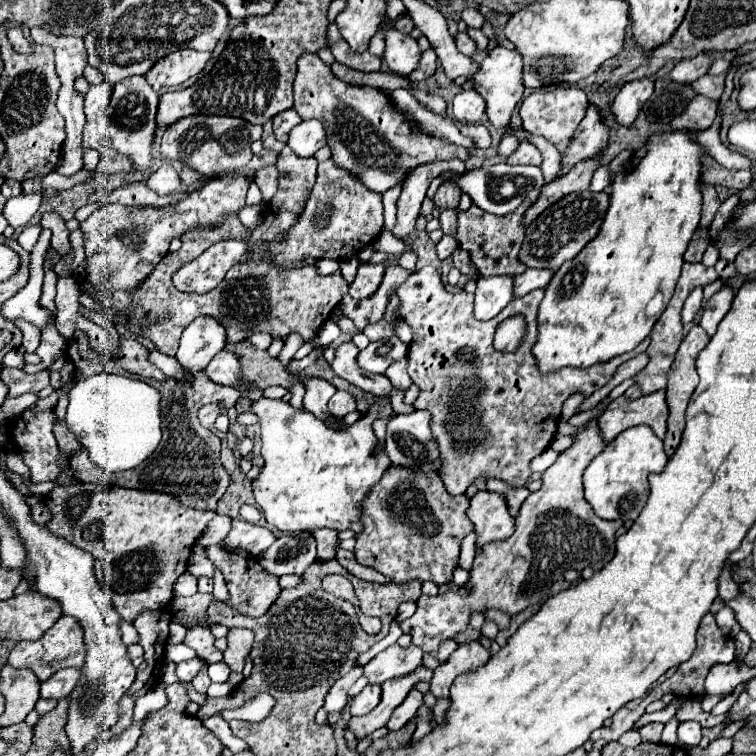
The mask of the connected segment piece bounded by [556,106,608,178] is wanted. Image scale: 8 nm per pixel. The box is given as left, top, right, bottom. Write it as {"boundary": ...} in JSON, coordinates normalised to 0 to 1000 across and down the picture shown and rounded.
{"boundary":[[[780,140],[772,159],[767,161],[754,193],[746,201],[743,220],[735,230],[735,235],[751,230],[765,214],[780,212],[788,204],[794,204],[804,190],[804,169],[796,164],[796,153],[788,140]]]}

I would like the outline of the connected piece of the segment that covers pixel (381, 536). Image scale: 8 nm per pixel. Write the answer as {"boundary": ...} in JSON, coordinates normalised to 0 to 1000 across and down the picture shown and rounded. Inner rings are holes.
{"boundary":[[[516,616],[505,635],[495,640],[487,656],[479,661],[479,701],[471,706],[468,735],[476,746],[489,749],[508,762],[519,765],[521,772],[556,767],[574,770],[577,775],[595,772],[598,757],[606,751],[608,720],[624,704],[624,690],[616,683],[622,661],[616,653],[595,656],[582,632],[566,632],[563,627],[545,627],[534,616]]]}

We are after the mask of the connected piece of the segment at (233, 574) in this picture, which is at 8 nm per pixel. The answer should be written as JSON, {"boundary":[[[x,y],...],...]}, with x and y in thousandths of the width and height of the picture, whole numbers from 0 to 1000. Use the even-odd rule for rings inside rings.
{"boundary":[[[280,722],[272,725],[272,735],[280,741],[280,746],[296,759],[302,783],[304,783],[304,794],[299,796],[304,804],[312,804],[320,812],[328,815],[347,815],[352,812],[352,807],[362,799],[365,788],[370,786],[370,775],[368,775],[368,765],[362,762],[349,762],[349,757],[344,757],[344,746],[339,738],[320,738],[312,735],[310,730],[302,730],[291,722]]]}

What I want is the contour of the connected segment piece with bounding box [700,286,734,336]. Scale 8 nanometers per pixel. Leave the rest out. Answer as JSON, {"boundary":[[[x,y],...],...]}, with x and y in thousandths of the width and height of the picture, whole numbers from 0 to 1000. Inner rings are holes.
{"boundary":[[[958,378],[958,381],[955,381],[952,386],[947,386],[947,389],[942,392],[942,397],[937,399],[937,405],[934,405],[931,415],[929,415],[929,423],[926,423],[926,431],[937,439],[937,444],[944,444],[944,439],[947,439],[952,423],[963,415],[966,402],[968,402],[968,394],[971,394],[968,384],[966,384],[963,378]]]}

